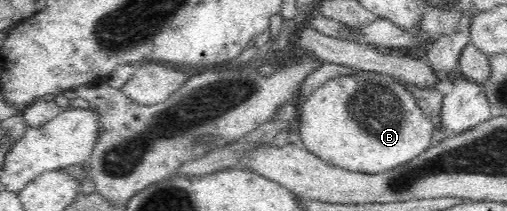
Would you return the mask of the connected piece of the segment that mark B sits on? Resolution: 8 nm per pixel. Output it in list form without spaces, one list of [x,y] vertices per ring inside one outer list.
[[[358,70],[320,86],[303,102],[299,122],[305,150],[331,166],[366,174],[412,162],[432,146],[435,130],[405,85],[387,74]]]

